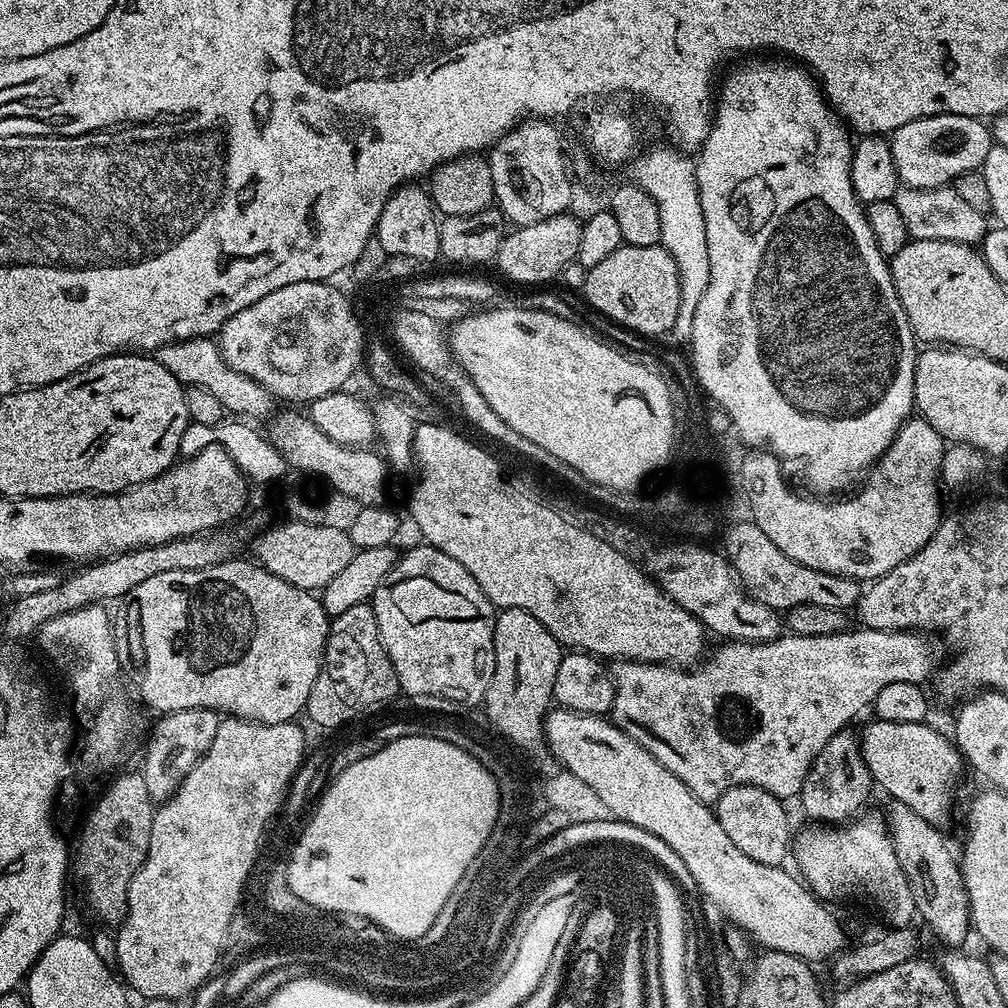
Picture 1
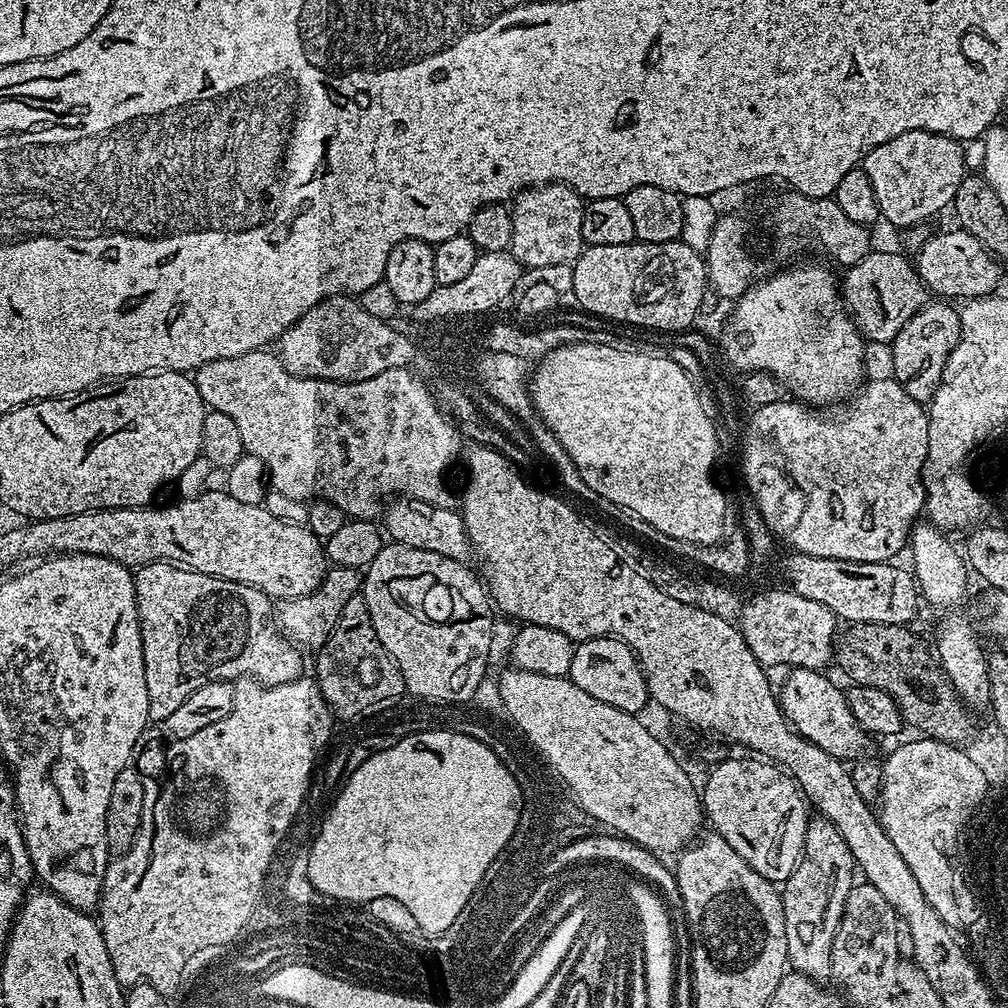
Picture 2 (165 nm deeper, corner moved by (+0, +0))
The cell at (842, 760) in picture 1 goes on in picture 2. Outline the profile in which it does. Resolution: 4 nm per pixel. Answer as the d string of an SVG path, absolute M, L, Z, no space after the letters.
M823 818L809 819L800 861L790 878L783 881L782 897L789 965L815 982L831 977L834 934L838 934L846 896L854 885L852 872L856 871L850 846L846 846L836 827Z

